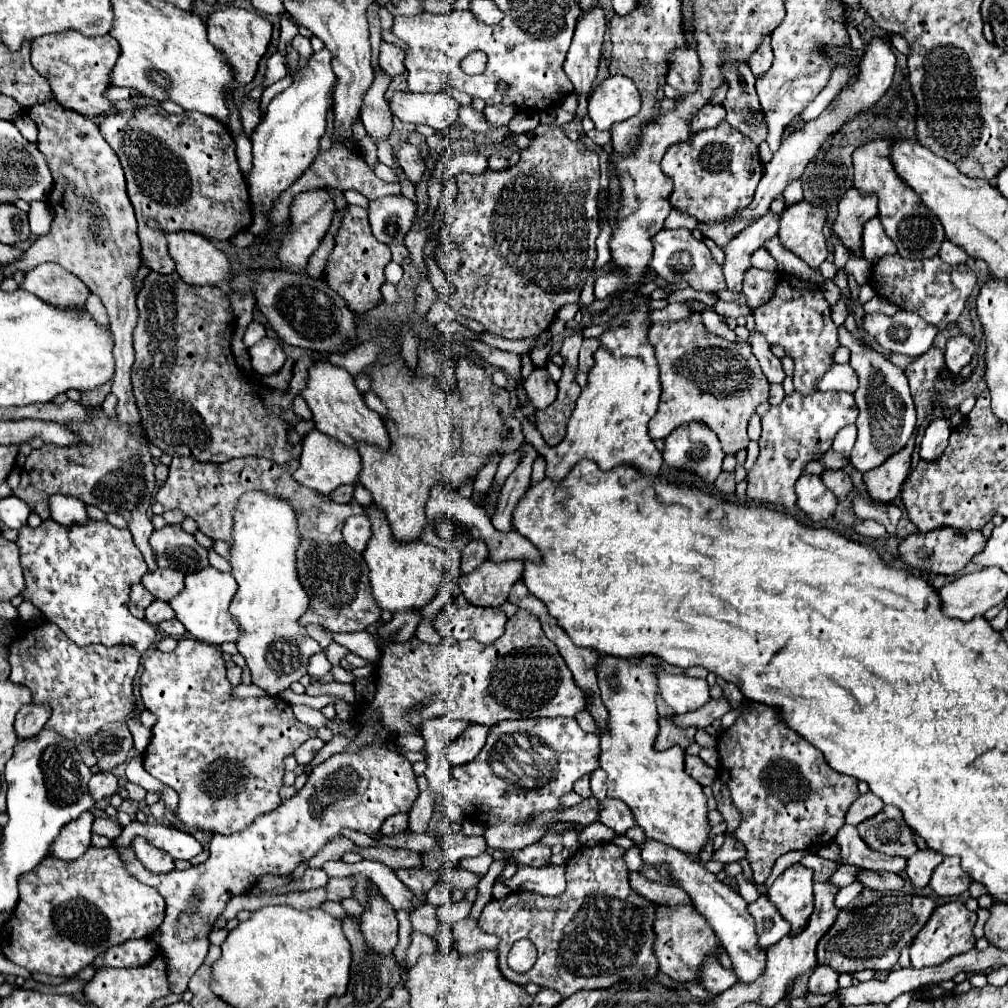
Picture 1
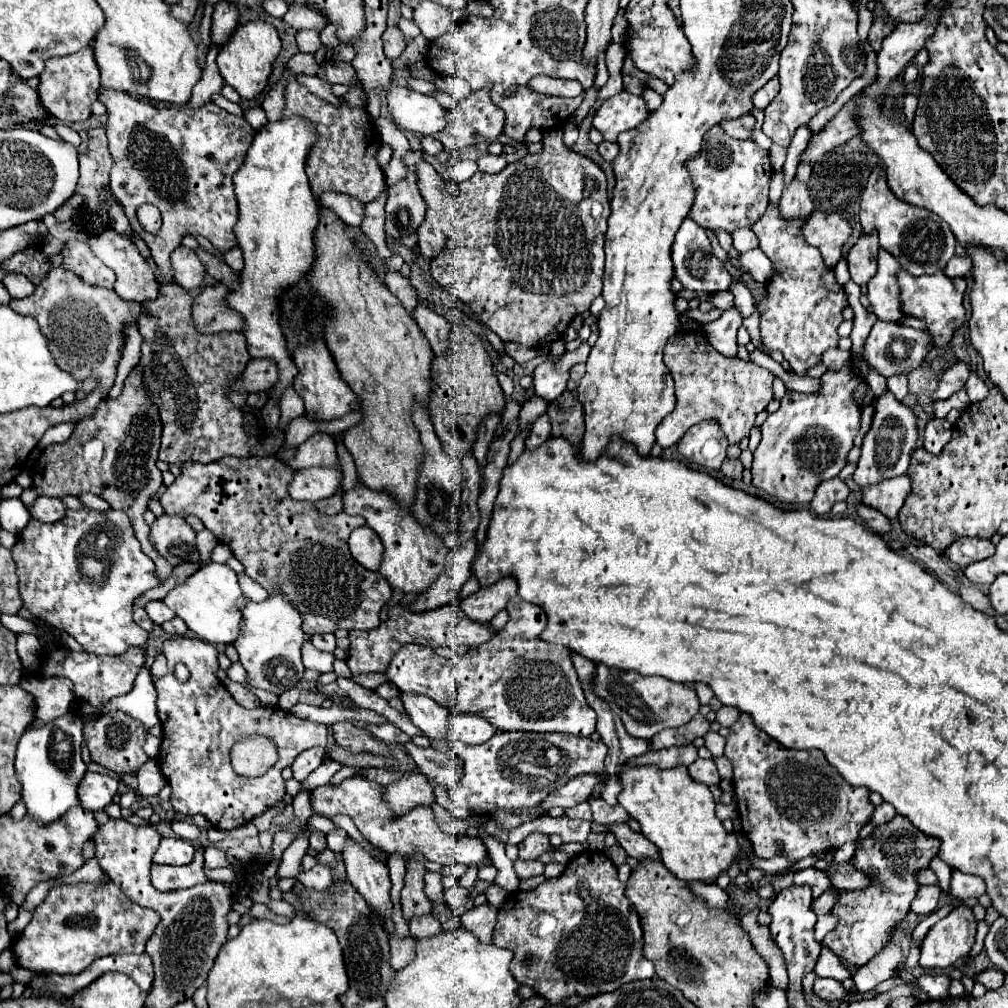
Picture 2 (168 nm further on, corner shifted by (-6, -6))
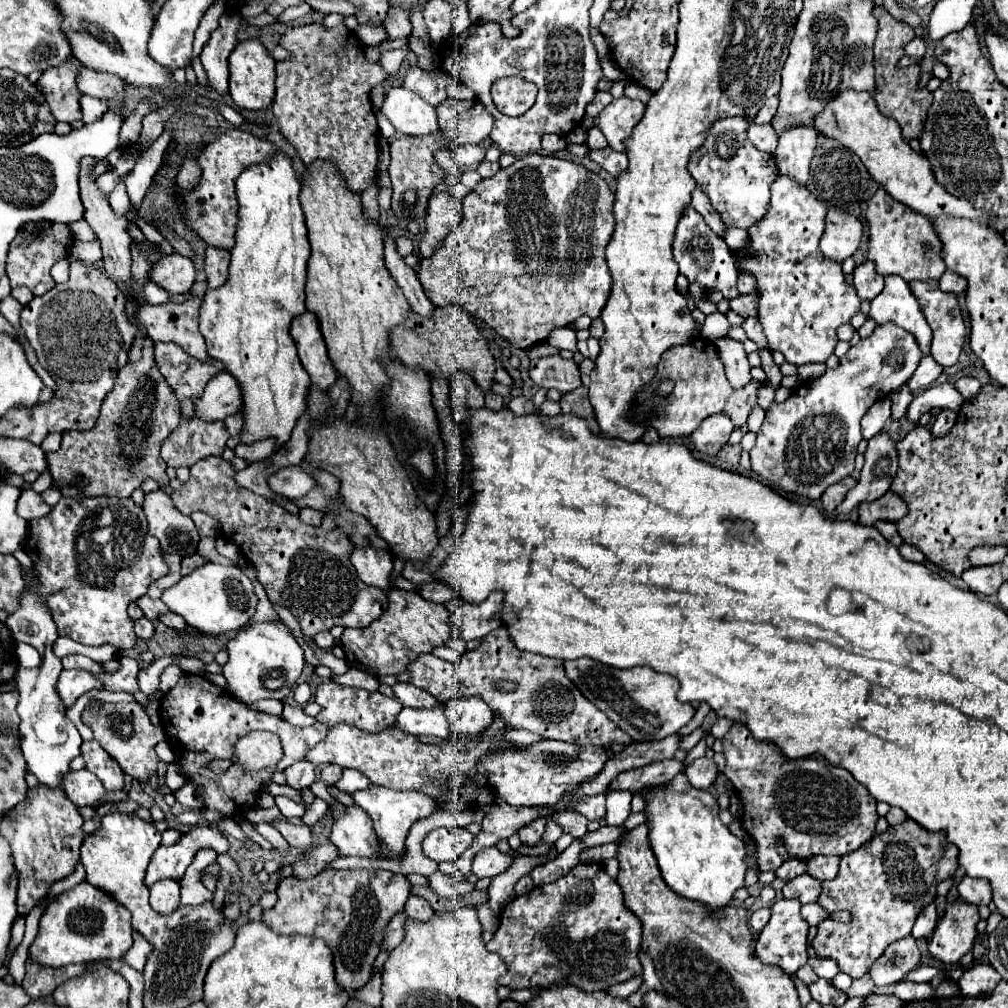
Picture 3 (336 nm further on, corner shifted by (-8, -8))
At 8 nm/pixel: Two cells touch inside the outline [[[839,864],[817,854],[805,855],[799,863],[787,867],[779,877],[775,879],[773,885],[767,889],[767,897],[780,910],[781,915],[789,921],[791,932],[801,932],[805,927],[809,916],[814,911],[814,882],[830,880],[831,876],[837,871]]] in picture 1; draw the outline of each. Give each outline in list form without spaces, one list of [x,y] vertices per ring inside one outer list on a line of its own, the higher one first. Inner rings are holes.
[[[817,854],[805,855],[800,862],[801,864],[804,865],[805,868],[813,869],[814,882],[822,882],[830,880],[833,873],[835,873],[835,871],[837,871],[839,867],[839,864],[836,863],[835,861],[823,859],[823,857]]]
[[[801,862],[787,867],[779,877],[775,879],[773,885],[767,889],[767,897],[780,910],[781,915],[789,921],[791,932],[801,932],[805,927],[809,916],[814,911],[814,891],[813,891],[813,869],[805,868]]]

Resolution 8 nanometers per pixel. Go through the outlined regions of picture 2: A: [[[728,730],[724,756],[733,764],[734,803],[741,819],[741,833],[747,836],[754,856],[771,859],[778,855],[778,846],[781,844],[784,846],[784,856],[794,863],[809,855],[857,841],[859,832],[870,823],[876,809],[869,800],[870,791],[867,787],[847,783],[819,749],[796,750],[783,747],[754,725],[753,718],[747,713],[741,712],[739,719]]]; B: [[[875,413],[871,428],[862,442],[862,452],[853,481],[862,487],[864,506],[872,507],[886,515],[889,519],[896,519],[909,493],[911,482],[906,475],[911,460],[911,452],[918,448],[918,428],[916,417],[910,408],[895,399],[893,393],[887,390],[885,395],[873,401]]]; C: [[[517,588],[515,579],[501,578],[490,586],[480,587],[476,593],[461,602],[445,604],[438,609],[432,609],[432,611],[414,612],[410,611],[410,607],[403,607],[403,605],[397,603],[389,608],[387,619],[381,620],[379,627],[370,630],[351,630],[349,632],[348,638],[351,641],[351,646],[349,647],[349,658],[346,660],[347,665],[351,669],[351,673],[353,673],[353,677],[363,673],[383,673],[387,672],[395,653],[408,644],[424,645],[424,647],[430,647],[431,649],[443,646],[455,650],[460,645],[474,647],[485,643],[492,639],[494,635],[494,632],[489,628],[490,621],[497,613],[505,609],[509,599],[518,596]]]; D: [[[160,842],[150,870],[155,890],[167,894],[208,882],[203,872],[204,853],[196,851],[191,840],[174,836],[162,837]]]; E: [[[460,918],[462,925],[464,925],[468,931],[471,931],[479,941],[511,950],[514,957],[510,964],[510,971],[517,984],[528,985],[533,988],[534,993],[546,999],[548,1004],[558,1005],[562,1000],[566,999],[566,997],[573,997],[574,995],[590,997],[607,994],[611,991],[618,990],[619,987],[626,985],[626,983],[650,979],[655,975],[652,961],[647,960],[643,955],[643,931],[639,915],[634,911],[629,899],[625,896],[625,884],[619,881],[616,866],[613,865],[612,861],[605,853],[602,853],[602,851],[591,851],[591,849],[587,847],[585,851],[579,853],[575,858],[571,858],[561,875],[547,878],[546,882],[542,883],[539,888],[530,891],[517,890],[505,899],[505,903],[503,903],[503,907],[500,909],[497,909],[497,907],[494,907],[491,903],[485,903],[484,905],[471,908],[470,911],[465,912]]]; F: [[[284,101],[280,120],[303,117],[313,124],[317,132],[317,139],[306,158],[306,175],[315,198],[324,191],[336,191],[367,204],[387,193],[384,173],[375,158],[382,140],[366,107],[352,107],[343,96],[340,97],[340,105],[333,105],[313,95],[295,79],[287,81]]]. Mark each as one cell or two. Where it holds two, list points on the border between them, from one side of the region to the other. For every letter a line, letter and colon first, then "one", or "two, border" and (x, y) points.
A: one
B: two, border (905, 474), (884, 478), (872, 485), (862, 487)
C: two, border (458, 602), (459, 608), (472, 621), (485, 622), (488, 625)
D: two, border (196, 851), (192, 859), (186, 864), (153, 864)
E: two, border (498, 909), (492, 928), (492, 943)
F: one

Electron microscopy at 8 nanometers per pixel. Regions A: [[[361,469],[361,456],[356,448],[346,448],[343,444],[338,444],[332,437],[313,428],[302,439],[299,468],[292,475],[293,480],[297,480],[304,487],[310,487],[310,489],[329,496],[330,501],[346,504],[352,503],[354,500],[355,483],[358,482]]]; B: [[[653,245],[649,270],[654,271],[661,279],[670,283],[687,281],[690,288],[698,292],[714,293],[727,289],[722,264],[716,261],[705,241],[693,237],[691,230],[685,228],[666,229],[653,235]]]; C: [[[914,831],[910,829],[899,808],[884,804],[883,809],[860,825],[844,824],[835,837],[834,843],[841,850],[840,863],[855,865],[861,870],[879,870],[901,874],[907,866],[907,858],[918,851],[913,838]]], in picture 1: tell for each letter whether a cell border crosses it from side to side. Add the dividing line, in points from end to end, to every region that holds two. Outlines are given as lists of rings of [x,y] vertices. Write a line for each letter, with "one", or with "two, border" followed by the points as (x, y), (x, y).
A: two, border (354, 484), (342, 484), (331, 496)
B: one
C: two, border (856, 826), (858, 834), (873, 849), (889, 855), (901, 855), (906, 858)

